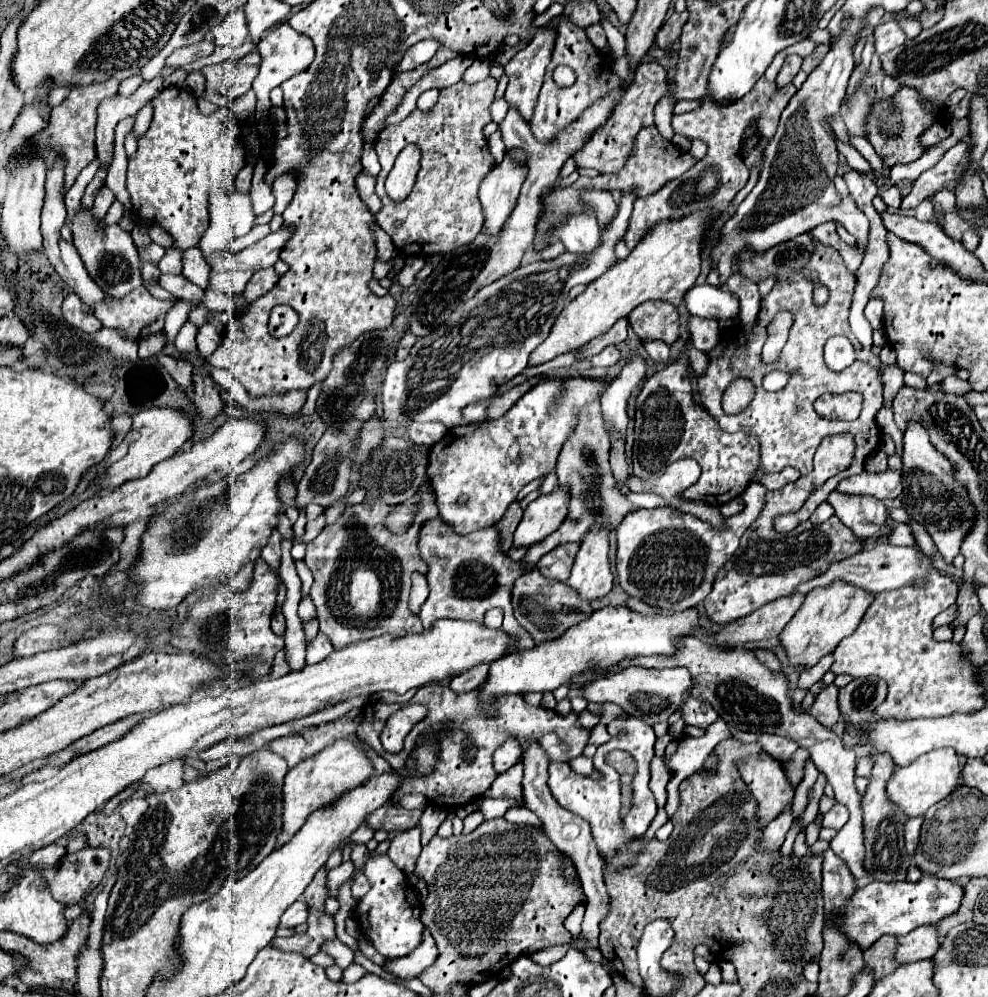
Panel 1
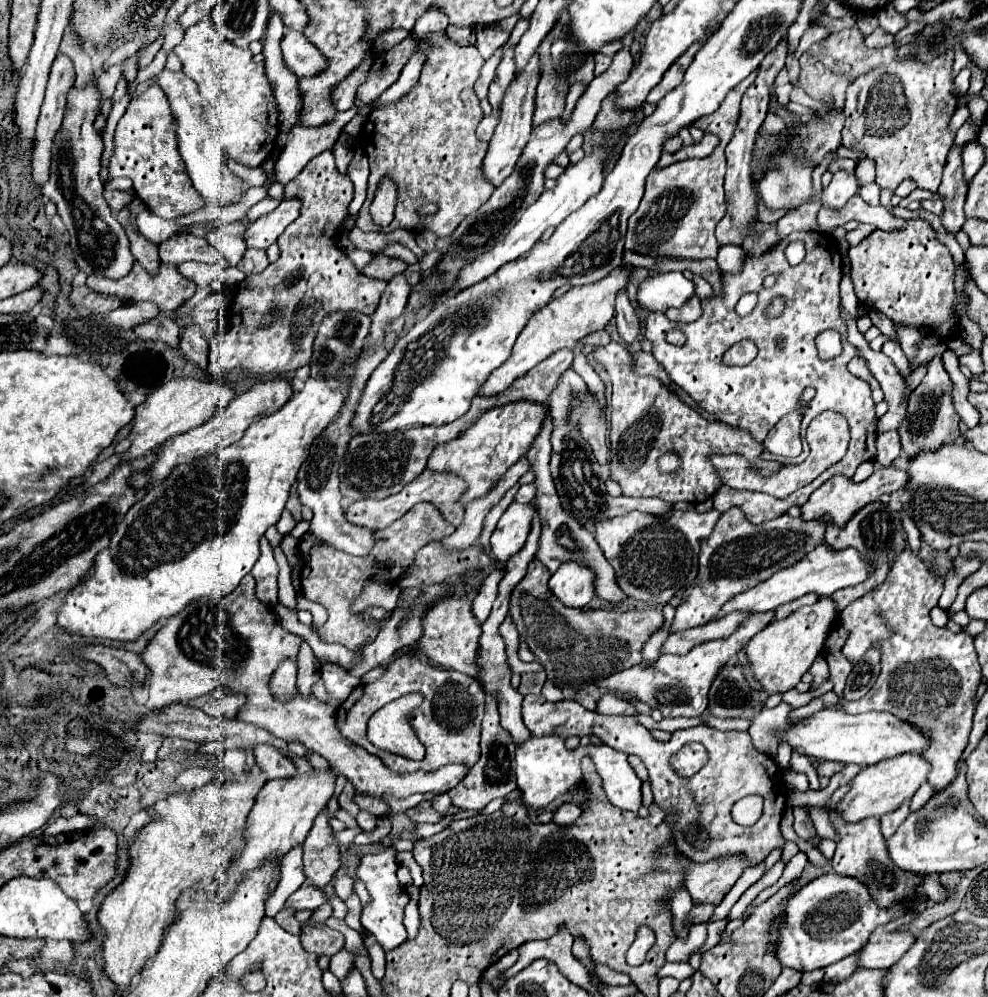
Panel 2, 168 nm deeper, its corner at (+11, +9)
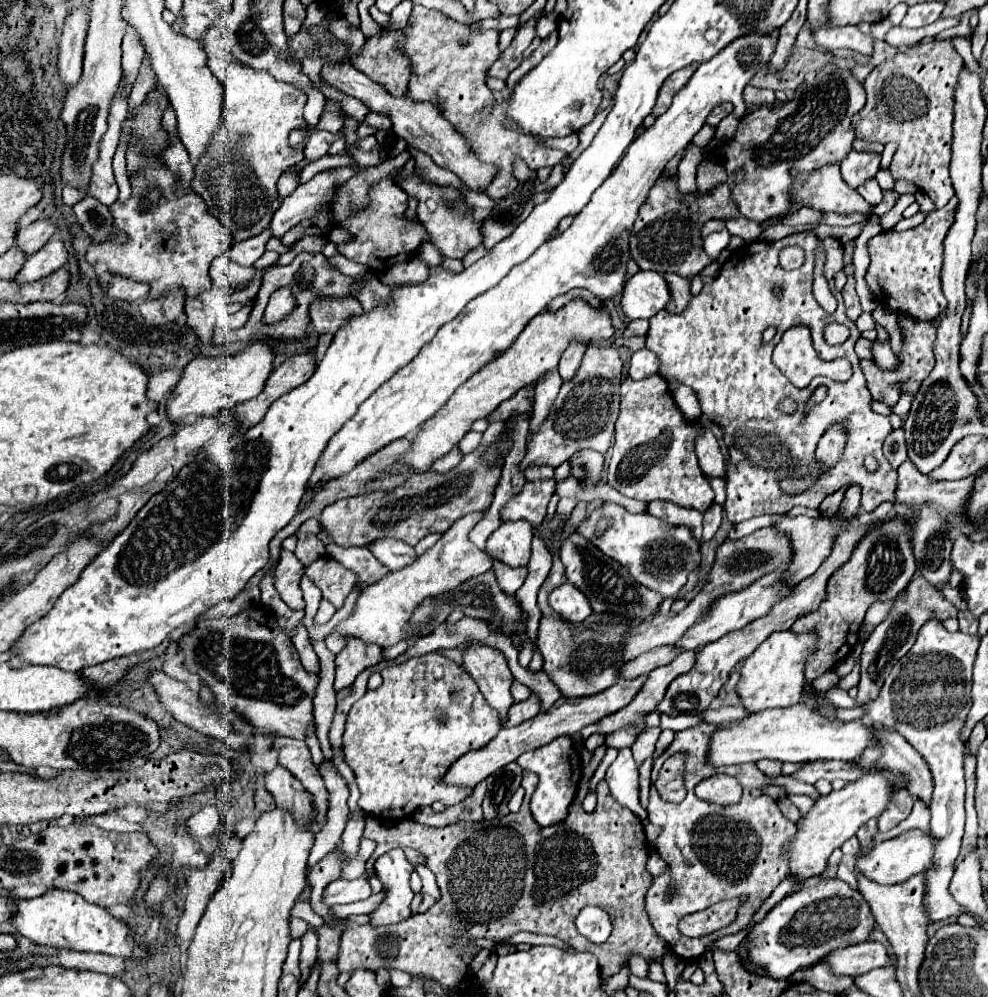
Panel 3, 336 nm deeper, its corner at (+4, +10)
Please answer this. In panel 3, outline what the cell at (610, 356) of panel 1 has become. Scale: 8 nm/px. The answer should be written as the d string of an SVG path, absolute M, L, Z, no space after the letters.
M651 375L641 381L625 377L621 383L621 411L615 425L615 445L607 469L609 485L631 499L673 501L703 513L715 497L695 453L695 439L703 431L705 425L701 421L689 421L677 409L661 375Z

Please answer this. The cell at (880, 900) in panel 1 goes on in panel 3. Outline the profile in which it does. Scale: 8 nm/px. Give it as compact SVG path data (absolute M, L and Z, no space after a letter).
M821 877L817 885L787 895L751 929L749 959L767 969L771 977L789 979L795 971L817 965L835 949L867 941L873 929L875 917L865 897L837 877Z

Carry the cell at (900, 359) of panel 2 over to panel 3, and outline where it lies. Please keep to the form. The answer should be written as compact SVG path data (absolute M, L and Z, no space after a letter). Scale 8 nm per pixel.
M879 306L873 311L872 317L876 323L888 332L890 336L890 346L893 352L897 354L903 346L903 341L901 331L897 325L896 313L886 307Z

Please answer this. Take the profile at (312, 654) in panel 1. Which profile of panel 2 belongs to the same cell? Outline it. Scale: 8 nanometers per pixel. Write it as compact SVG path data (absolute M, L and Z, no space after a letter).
M330 662L320 666L320 676L322 676L328 696L330 696L326 704L332 708L338 708L342 702L346 702L346 698L352 694L352 690L360 684L360 678L350 676L342 666L330 664Z

